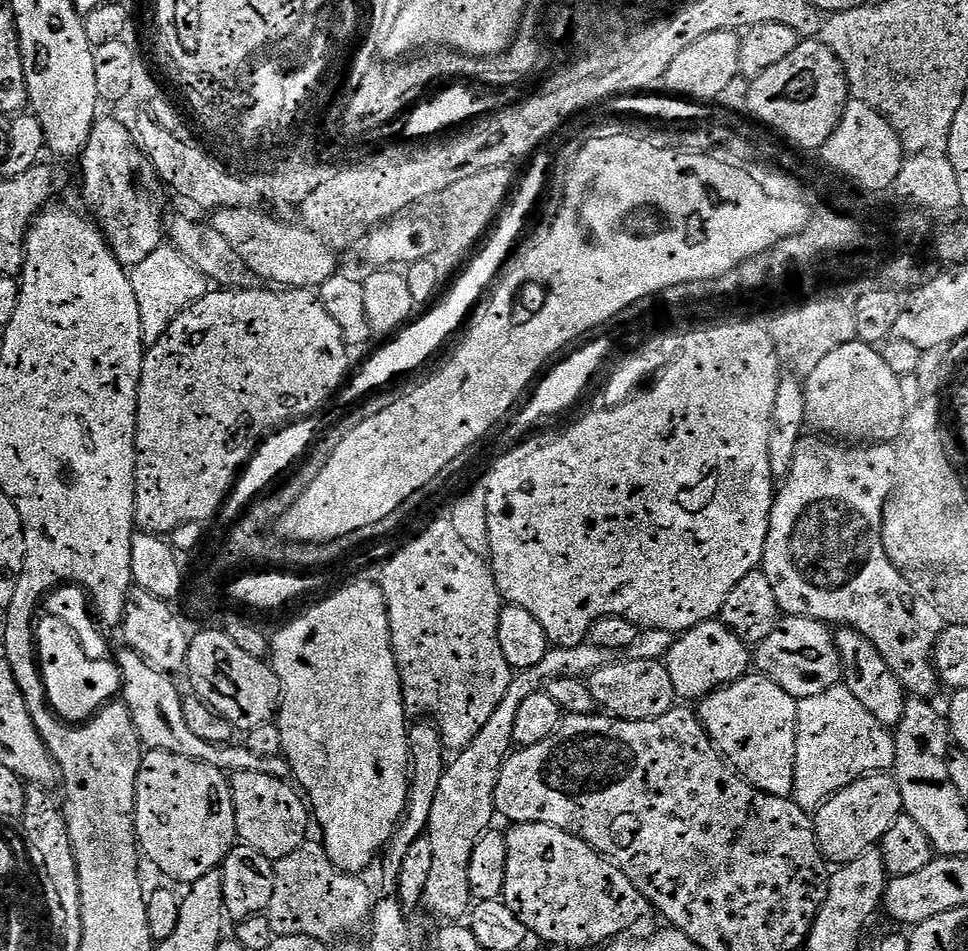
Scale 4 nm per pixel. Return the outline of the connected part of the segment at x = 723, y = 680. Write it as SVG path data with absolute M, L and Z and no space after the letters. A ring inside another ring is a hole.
M713 618L694 626L688 632L679 633L673 639L672 648L666 657L670 682L674 684L677 697L684 702L699 702L719 688L725 688L728 684L733 684L735 680L740 680L750 672L750 648L743 640L729 630L719 619Z

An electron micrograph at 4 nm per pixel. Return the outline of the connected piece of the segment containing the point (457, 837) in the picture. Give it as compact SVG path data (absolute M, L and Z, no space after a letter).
M585 642L569 648L549 647L548 653L538 662L538 666L517 671L513 675L510 686L498 702L498 710L490 714L486 726L478 730L478 738L470 742L455 757L456 760L447 765L442 774L442 782L438 782L438 794L434 794L434 806L430 806L430 822L426 837L431 847L431 869L426 879L423 907L428 907L444 922L460 922L469 915L473 903L470 891L470 854L474 854L474 846L485 832L493 827L492 816L496 811L496 787L500 777L500 768L513 751L512 734L514 717L518 714L518 706L530 694L541 691L549 680L558 678L587 678L609 663L609 653L602 652L591 642Z

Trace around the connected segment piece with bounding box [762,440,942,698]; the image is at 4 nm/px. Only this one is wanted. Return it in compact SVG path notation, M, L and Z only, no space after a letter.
M812 440L809 444L797 446L796 453L792 456L792 465L788 468L788 477L785 478L781 488L779 485L772 501L772 513L768 523L768 537L764 547L762 571L766 574L766 582L770 582L770 590L774 592L774 598L784 616L809 616L811 620L820 620L829 626L853 628L855 632L864 636L876 648L878 655L886 662L886 666L890 668L894 678L903 686L909 697L932 698L936 688L938 689L934 653L936 641L940 639L942 621L938 610L934 606L930 606L930 602L926 602L921 596L916 595L915 590L906 582L906 578L902 578L900 571L890 562L882 542L884 508L892 498L900 474L898 454L895 447L888 442L876 442L871 446L844 447L848 448L839 448L836 444L823 444L820 440Z

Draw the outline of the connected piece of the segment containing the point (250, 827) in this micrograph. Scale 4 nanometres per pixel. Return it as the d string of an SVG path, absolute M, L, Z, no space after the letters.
M234 772L230 783L236 835L249 849L252 847L256 851L253 853L257 857L265 856L273 862L281 860L286 858L286 854L294 854L294 850L301 848L309 839L309 805L287 779L261 772Z

